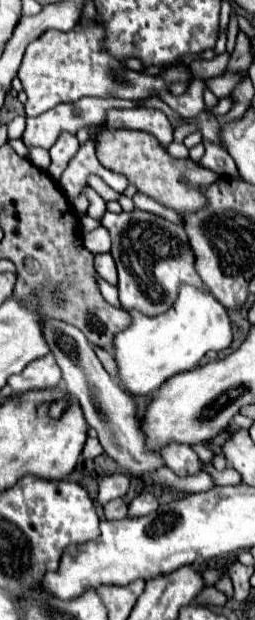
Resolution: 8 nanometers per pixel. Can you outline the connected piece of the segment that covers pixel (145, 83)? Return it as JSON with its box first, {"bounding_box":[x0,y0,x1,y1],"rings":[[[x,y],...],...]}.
{"bounding_box":[18,21,231,119],"rings":[[[78,21],[76,27],[70,31],[46,29],[36,41],[32,41],[26,49],[22,67],[18,71],[18,79],[22,81],[24,91],[28,95],[26,115],[38,117],[58,103],[74,103],[86,95],[120,97],[120,99],[144,99],[144,95],[156,95],[174,111],[178,111],[184,119],[194,119],[200,113],[222,115],[231,109],[230,96],[220,99],[216,107],[208,109],[202,99],[204,83],[200,79],[196,79],[184,95],[180,97],[172,95],[162,75],[138,73],[128,69],[124,59],[118,59],[104,49],[104,41],[106,41],[106,33],[100,25],[94,25],[94,23],[86,25],[82,21]]]}

